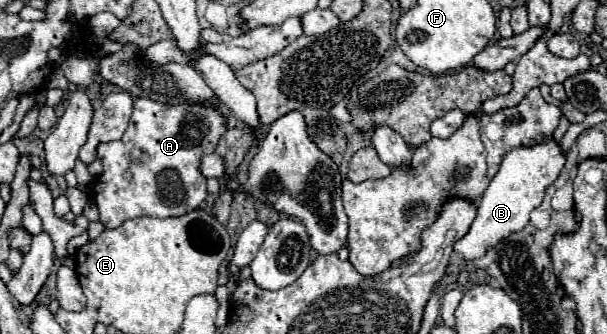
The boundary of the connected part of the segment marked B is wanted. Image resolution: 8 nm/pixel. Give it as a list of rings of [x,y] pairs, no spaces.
[[[553,140],[547,144],[511,150],[503,158],[495,178],[483,192],[477,204],[477,216],[469,232],[453,244],[453,252],[457,252],[463,260],[477,260],[487,252],[487,248],[499,244],[499,240],[511,236],[513,232],[523,230],[529,224],[531,210],[535,210],[541,204],[545,188],[557,180],[563,164],[565,164],[565,154],[561,152],[559,144],[555,144]]]

